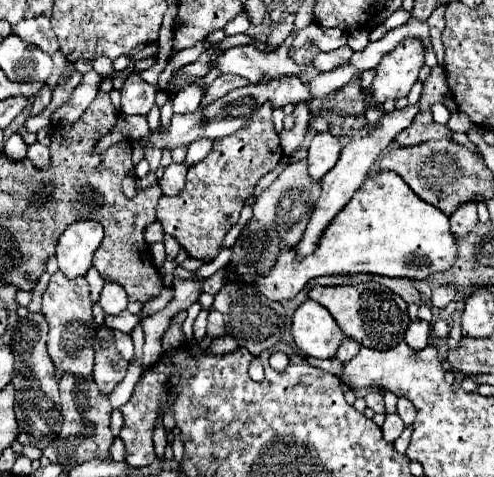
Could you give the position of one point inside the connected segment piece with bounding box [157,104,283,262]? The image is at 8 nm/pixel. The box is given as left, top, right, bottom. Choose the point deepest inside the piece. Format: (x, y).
(217, 188)

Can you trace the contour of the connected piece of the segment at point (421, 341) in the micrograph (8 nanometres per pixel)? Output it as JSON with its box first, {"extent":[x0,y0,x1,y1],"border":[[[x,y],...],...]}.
{"extent":[405,320,431,350],"border":[[[413,320],[405,332],[405,342],[415,350],[423,350],[429,344],[429,334],[431,334],[429,322]]]}

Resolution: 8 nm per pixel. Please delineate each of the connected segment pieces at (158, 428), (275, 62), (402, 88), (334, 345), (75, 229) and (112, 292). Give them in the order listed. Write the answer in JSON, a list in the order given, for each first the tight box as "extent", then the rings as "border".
[{"extent":[153,416,167,458],"border":[[[159,416],[159,418],[157,418],[157,422],[155,422],[153,440],[155,440],[155,452],[157,452],[157,456],[161,458],[161,456],[163,456],[163,452],[165,452],[165,444],[167,444],[165,428],[163,428],[163,420],[161,420],[161,416]]]},{"extent":[213,44,301,84],"border":[[[281,44],[275,52],[269,54],[263,54],[253,46],[229,48],[223,52],[223,56],[217,58],[217,64],[213,68],[219,68],[223,74],[231,72],[247,78],[251,84],[257,84],[265,76],[269,80],[301,76],[301,68],[289,56],[287,44]]]},{"extent":[371,38,425,104],"border":[[[419,38],[403,40],[393,52],[383,56],[375,68],[377,76],[371,86],[375,104],[383,104],[387,98],[397,100],[409,94],[411,86],[419,78],[419,70],[425,64],[425,46]]]},{"extent":[291,300,345,358],"border":[[[305,300],[295,310],[291,334],[301,354],[313,358],[333,358],[345,338],[331,314],[313,300]]]},{"extent":[57,220,103,278],"border":[[[95,220],[73,222],[59,238],[57,260],[67,278],[85,276],[93,266],[93,252],[103,240],[103,226]]]},{"extent":[99,284,127,314],"border":[[[105,284],[99,304],[107,314],[121,314],[127,308],[127,294],[117,284]]]}]

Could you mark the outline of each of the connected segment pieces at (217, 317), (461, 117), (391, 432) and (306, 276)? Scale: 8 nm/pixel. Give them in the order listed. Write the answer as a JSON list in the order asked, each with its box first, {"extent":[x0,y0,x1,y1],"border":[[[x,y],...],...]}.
[{"extent":[206,309,226,338],"border":[[[212,309],[208,316],[208,324],[206,334],[213,338],[221,338],[226,335],[223,316],[220,312]]]},{"extent":[447,112,475,132],"border":[[[453,112],[451,114],[451,118],[449,118],[449,124],[447,124],[453,132],[467,132],[471,126],[475,126],[475,124],[471,124],[471,120],[467,120],[467,114],[465,112]]]},{"extent":[381,414,405,444],"border":[[[387,414],[387,416],[385,416],[385,424],[381,426],[383,438],[385,438],[389,444],[393,444],[393,442],[401,436],[403,428],[405,428],[405,426],[403,426],[399,414]]]},{"extent":[227,170,457,302],"border":[[[375,170],[365,178],[347,206],[329,222],[311,256],[299,260],[295,246],[283,248],[267,274],[259,274],[257,280],[243,280],[233,272],[227,282],[253,286],[269,300],[283,302],[295,298],[309,280],[319,276],[379,274],[423,280],[435,272],[451,268],[455,258],[457,244],[449,232],[449,218],[431,204],[425,204],[395,172]]]}]

